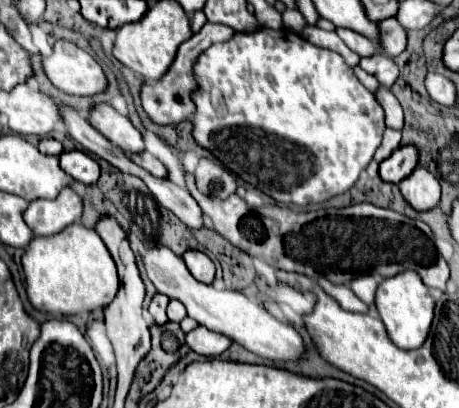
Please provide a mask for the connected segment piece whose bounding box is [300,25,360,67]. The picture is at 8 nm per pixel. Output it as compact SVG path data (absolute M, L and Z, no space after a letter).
M306 25L306 27L302 29L300 35L302 35L304 39L308 39L310 43L318 45L318 47L324 47L324 49L336 51L338 55L344 57L344 61L346 61L350 67L358 65L358 61L360 61L360 57L358 57L354 51L350 51L350 49L344 45L344 41L342 41L334 31L328 33L328 31L322 31L322 29L318 29L318 27Z

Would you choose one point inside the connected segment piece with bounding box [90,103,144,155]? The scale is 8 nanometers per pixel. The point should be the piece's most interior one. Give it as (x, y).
(114, 126)

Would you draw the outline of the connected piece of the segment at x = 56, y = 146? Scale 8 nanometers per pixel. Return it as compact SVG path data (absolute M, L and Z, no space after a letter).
M40 139L38 151L44 153L44 155L60 155L62 153L62 145L56 139Z

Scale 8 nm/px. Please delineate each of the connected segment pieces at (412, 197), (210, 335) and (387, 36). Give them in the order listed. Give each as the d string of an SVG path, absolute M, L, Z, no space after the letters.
M416 167L412 175L400 181L400 193L404 201L412 205L414 211L430 211L440 201L440 183L438 179L424 167Z
M202 325L192 329L186 335L186 343L190 345L192 351L196 351L198 355L204 355L204 357L218 357L232 345L232 341L226 335L214 333Z
M394 17L380 21L378 49L388 57L396 57L404 51L404 47L406 47L406 31L398 25L398 21Z

